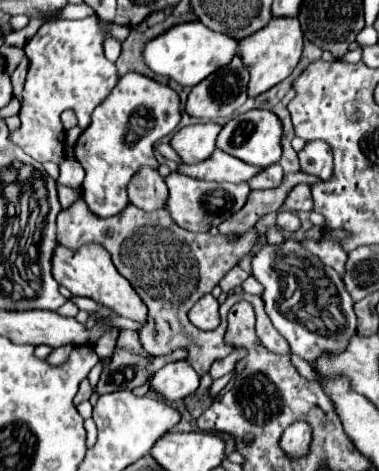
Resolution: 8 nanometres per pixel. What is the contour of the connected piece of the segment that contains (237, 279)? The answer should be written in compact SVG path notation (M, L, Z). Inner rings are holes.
M233 267L223 279L221 279L221 283L219 283L219 287L225 291L225 293L229 293L229 289L235 289L237 285L241 285L245 279L247 279L247 271L243 271L241 267Z

